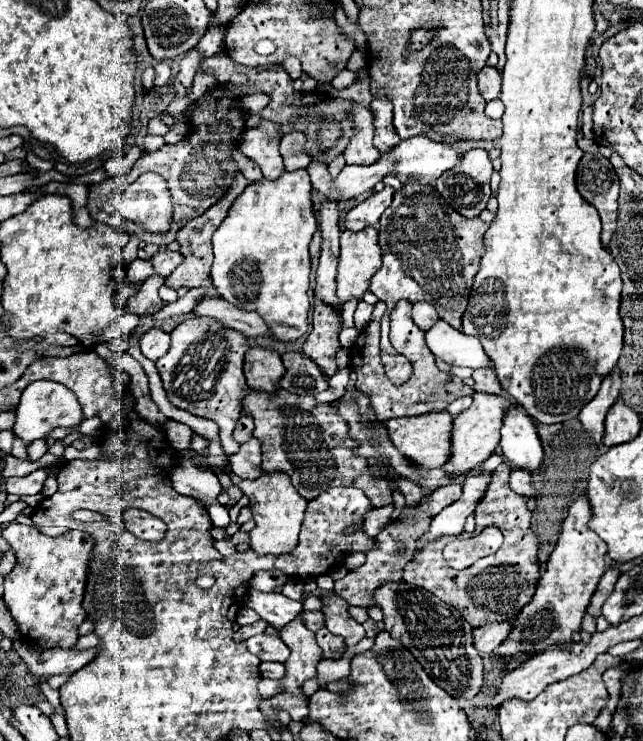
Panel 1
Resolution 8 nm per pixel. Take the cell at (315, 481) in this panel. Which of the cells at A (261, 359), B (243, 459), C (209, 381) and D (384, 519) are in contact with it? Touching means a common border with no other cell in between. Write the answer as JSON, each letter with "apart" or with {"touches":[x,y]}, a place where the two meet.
{"A":{"touches":[264,392]},"B":{"touches":[261,452]},"C":{"touches":[243,399]},"D":{"touches":[382,506]}}

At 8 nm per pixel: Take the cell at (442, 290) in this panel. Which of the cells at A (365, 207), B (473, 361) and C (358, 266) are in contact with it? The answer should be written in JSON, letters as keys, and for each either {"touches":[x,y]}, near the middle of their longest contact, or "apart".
{"A":{"touches":[385,209]},"B":{"touches":[450,323]},"C":{"touches":[381,258]}}

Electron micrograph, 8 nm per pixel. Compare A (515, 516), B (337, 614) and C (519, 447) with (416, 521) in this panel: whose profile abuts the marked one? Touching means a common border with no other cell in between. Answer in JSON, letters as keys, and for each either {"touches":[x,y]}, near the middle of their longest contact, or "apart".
{"A":{"touches":[406,566]},"B":{"touches":[342,597]},"C":"apart"}

